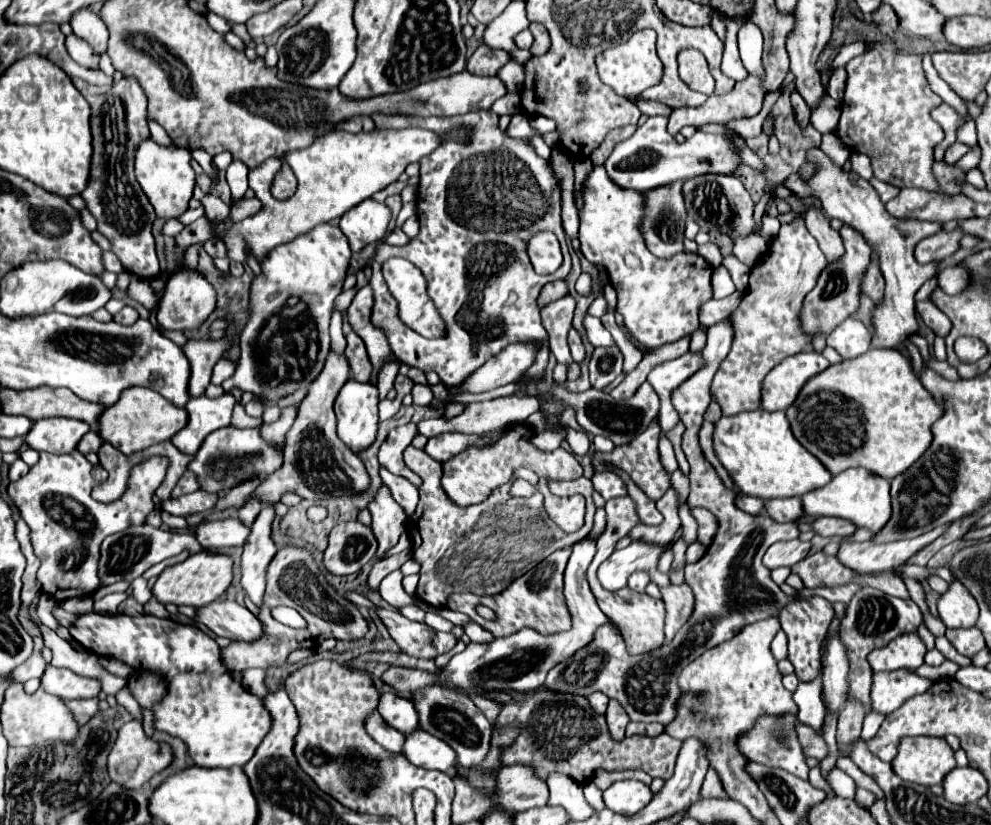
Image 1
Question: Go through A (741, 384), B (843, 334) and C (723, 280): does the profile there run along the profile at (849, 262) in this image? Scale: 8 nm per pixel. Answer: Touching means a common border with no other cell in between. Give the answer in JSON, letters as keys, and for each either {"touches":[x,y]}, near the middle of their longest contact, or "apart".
{"A":{"touches":[801,306]},"B":{"touches":[839,323]},"C":"apart"}

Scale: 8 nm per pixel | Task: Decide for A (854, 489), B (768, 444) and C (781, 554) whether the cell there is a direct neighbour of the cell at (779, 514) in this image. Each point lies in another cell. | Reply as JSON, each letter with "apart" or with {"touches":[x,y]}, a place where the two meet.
{"A":{"touches":[801,505]},"B":{"touches":[781,497]},"C":"apart"}

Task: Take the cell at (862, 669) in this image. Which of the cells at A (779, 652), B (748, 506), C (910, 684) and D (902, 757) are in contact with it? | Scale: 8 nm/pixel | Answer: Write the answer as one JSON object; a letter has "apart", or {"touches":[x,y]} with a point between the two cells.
{"A":"apart","B":"apart","C":{"touches":[870,692]},"D":"apart"}

